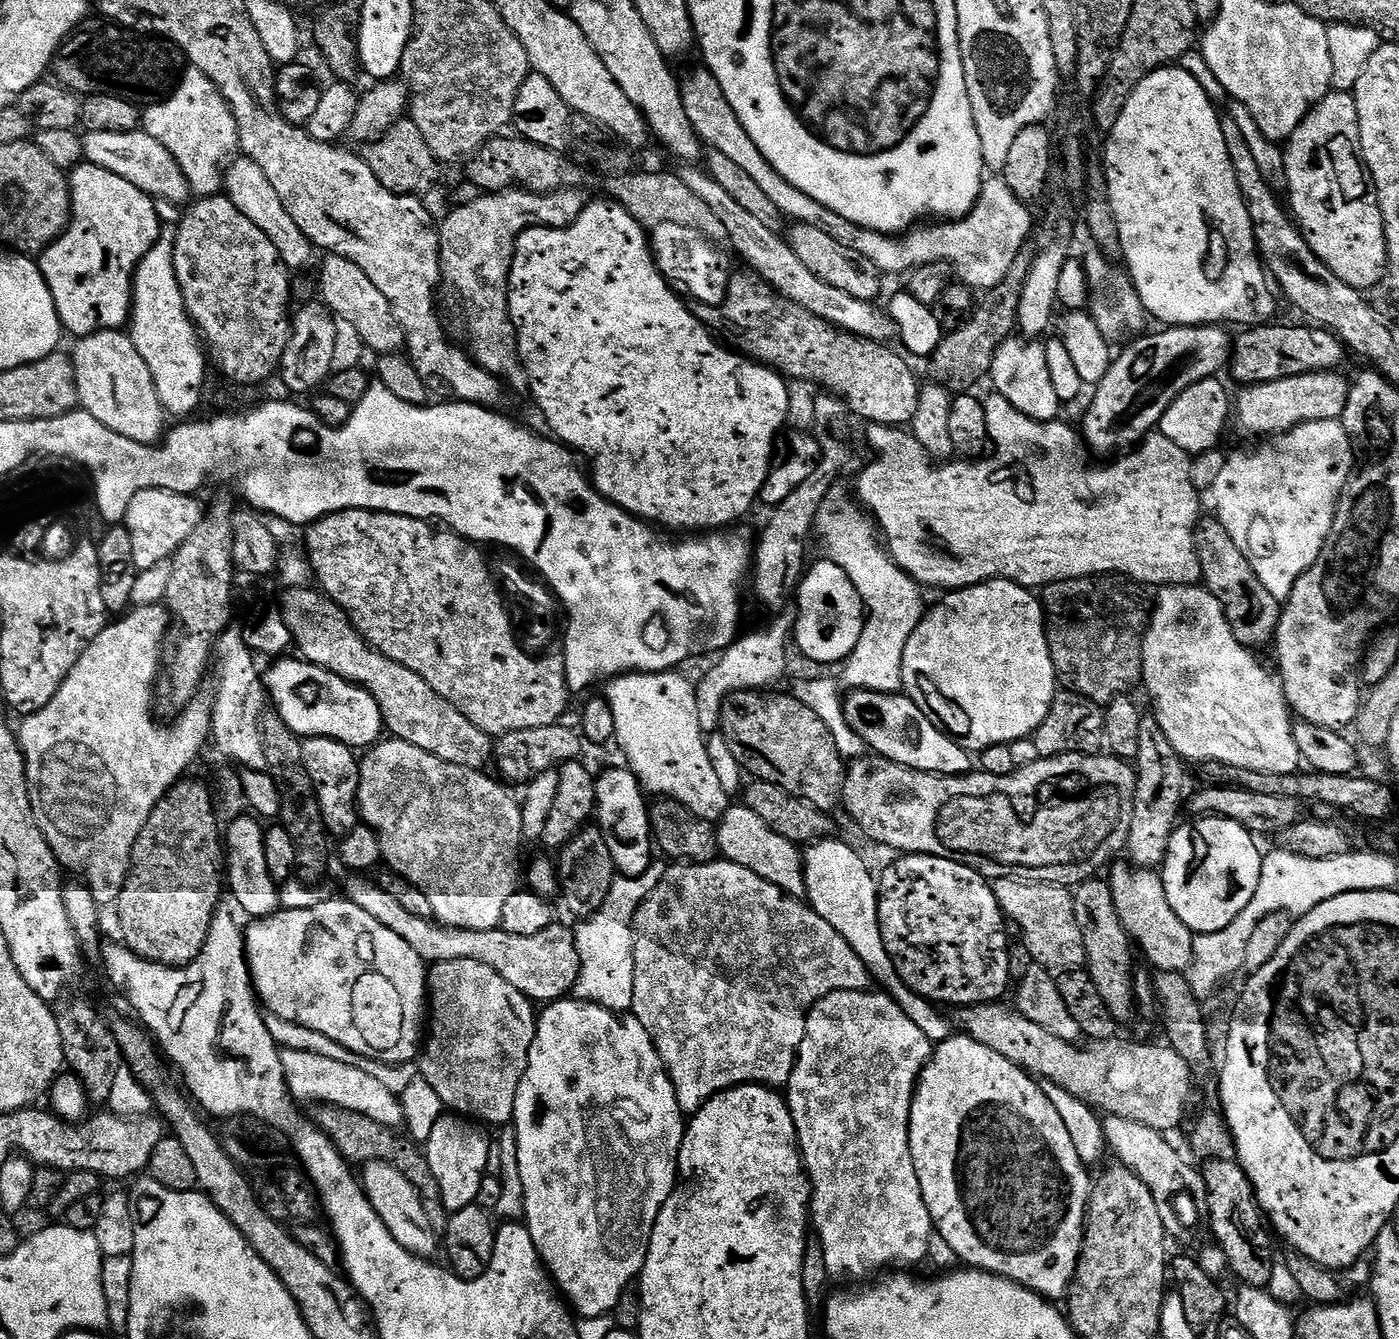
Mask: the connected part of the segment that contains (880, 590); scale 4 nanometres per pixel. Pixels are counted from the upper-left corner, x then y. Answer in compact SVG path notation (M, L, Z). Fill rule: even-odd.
M835 498L829 499L823 506L823 511L817 515L815 525L815 535L820 535L820 544L824 547L823 555L827 559L833 560L854 582L858 594L862 598L867 616L862 638L858 646L848 655L846 663L843 665L844 677L840 684L847 690L863 690L865 692L894 692L899 693L904 687L904 651L906 642L910 642L910 634L920 624L920 619L926 611L926 603L920 597L921 585L917 584L911 576L906 575L899 566L892 561L892 556L888 553L887 547L878 539L878 528L871 515L867 511L861 510L855 503L844 504L840 508Z

